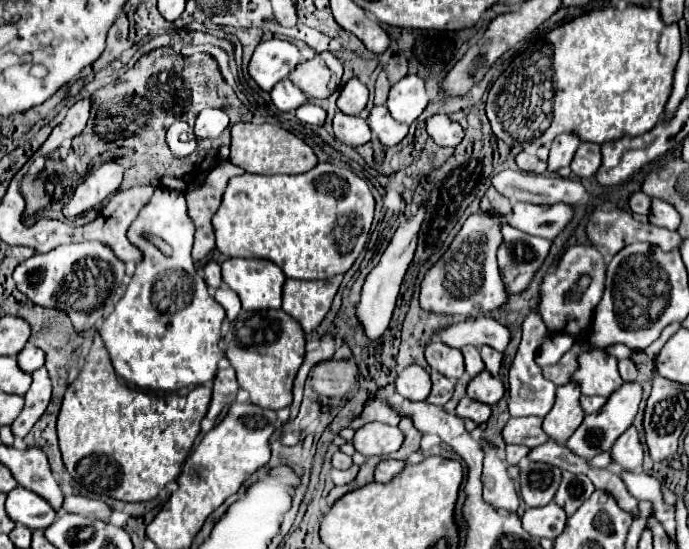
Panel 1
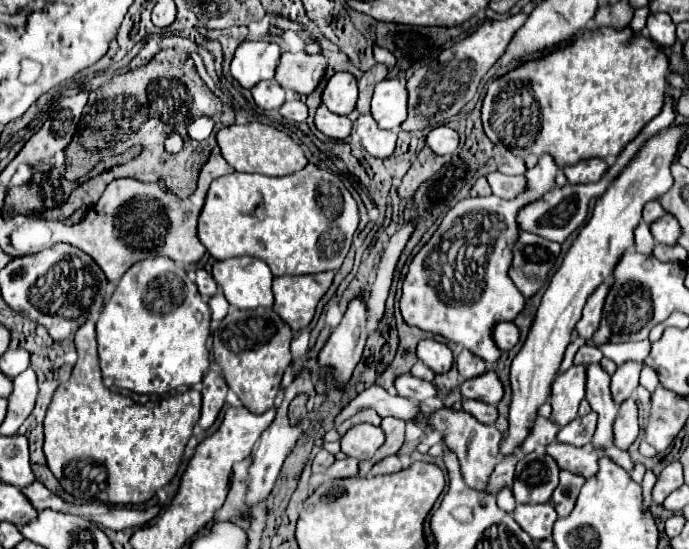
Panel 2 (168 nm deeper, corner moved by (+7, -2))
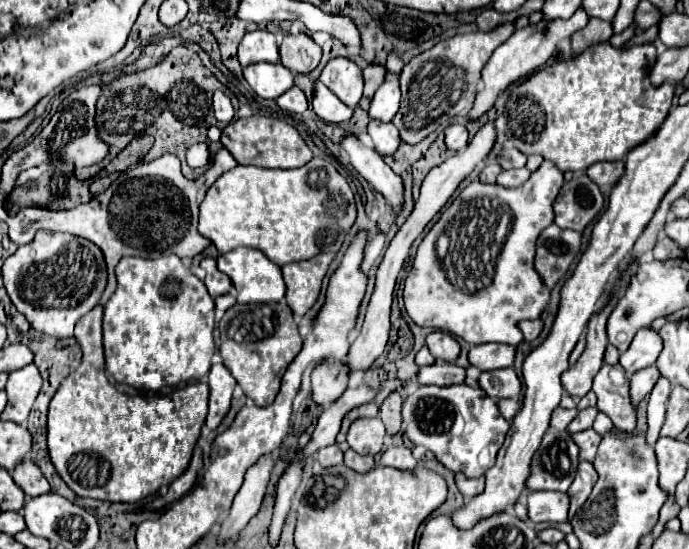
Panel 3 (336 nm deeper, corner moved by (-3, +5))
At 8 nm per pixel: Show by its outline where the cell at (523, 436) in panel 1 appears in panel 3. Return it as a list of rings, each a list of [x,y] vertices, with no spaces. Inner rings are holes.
[[[557,407],[557,409],[553,411],[553,417],[551,417],[551,425],[563,431],[563,429],[567,429],[569,421],[571,421],[575,415],[577,415],[577,409],[563,409],[563,407]]]

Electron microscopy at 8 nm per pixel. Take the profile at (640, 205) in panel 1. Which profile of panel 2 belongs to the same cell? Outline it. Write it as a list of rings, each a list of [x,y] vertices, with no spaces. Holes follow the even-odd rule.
[[[649,202],[649,204],[645,204],[645,208],[643,208],[643,220],[645,220],[647,224],[655,222],[655,220],[661,218],[663,214],[665,214],[665,210],[663,210],[657,202]]]

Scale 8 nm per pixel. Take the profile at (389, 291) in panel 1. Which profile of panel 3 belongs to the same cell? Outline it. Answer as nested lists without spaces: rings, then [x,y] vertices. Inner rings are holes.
[[[319,363],[311,373],[311,399],[313,403],[325,407],[341,397],[349,383],[349,369],[345,363]]]

